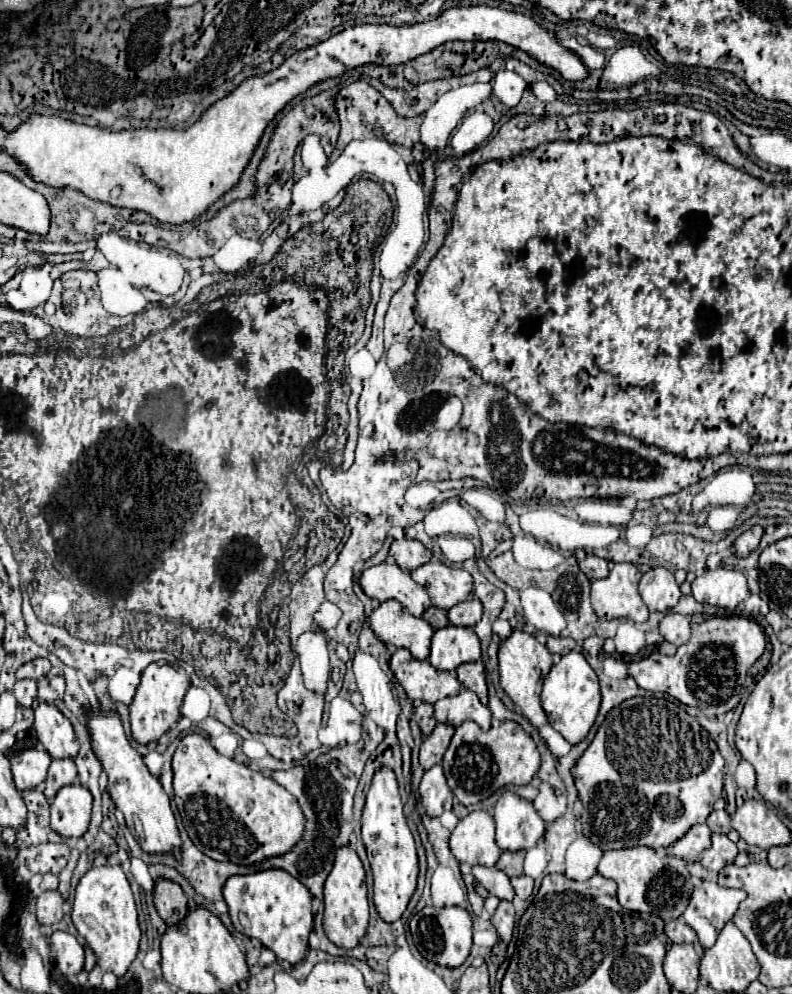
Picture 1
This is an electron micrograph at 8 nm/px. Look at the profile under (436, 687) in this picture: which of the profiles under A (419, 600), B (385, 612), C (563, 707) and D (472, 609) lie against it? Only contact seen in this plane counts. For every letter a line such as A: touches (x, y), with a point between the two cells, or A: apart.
A: apart
B: touches (411, 653)
C: apart
D: apart

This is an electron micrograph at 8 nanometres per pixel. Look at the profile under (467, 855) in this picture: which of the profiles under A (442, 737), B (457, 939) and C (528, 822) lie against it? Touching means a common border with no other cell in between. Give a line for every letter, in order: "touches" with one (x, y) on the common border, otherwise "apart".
A: apart
B: apart
C: touches (495, 832)

